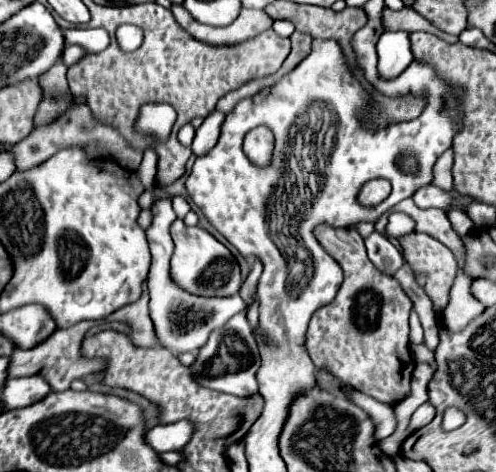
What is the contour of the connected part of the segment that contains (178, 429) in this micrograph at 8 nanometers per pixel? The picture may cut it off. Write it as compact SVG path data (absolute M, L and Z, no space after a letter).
M179 420L175 424L165 424L165 426L155 426L147 432L147 444L155 448L157 452L163 450L183 450L187 442L191 440L194 432L194 424L191 420Z

